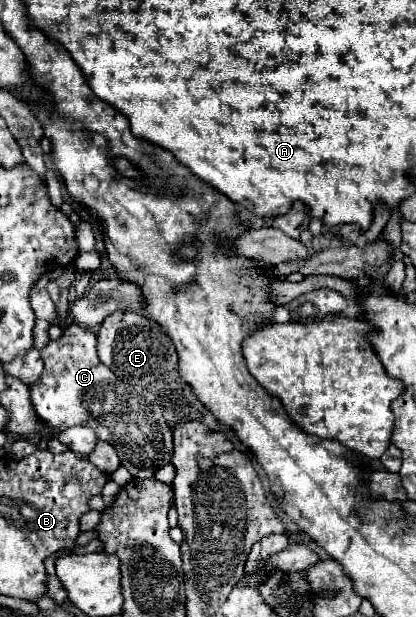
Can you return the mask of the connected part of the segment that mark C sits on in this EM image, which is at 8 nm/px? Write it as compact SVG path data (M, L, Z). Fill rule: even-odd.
M69 325L63 331L61 339L51 341L41 351L41 359L45 361L45 371L37 383L29 385L29 389L31 389L31 403L49 429L59 433L73 425L91 427L101 441L107 441L117 449L121 465L127 467L135 479L151 479L155 477L157 469L161 469L171 461L173 429L167 425L163 417L163 409L157 403L157 395L151 393L151 387L141 387L141 389L129 387L111 369L107 369L107 365L103 365L97 355L97 337L89 329L79 325Z

